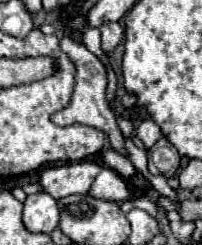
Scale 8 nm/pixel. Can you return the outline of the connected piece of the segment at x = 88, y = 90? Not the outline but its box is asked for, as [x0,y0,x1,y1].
[54,37,130,157]

